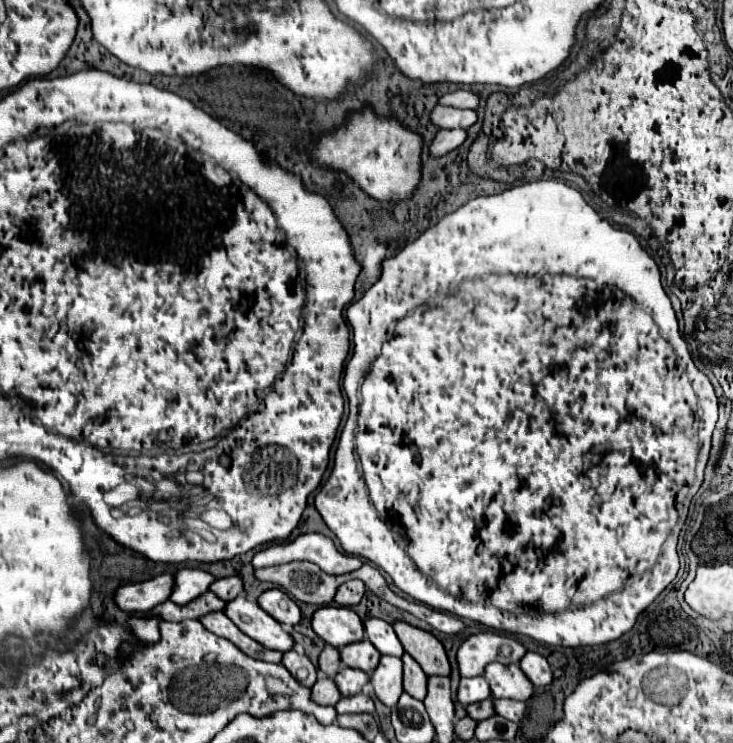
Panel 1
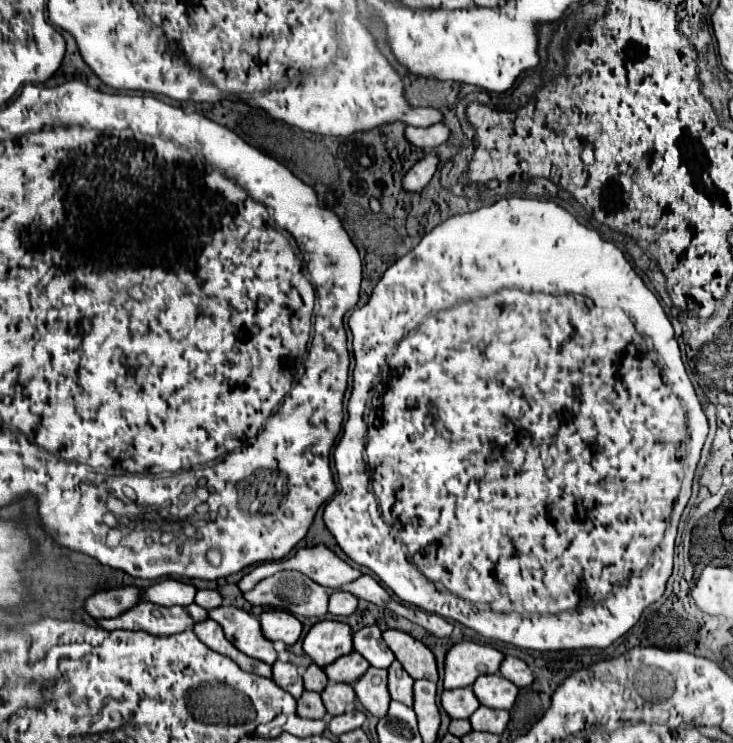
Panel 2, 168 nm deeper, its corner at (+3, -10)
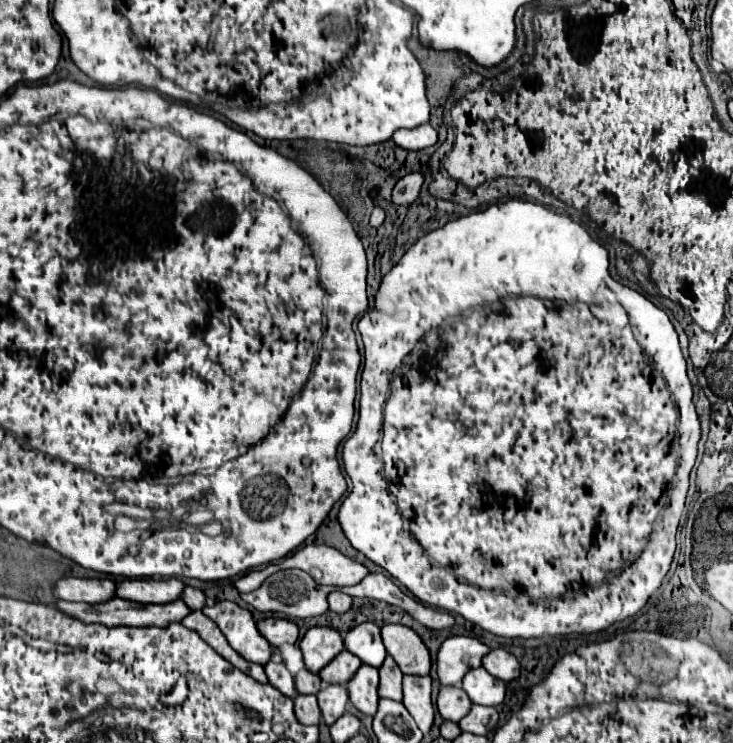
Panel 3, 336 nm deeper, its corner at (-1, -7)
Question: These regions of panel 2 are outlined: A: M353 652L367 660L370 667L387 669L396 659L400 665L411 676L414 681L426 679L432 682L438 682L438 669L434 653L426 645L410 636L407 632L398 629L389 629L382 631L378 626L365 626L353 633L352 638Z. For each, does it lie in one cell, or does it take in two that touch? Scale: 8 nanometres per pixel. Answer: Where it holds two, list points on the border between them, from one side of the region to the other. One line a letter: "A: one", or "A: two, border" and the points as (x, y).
A: two, border (383, 631), (381, 634), (383, 642), (395, 658)

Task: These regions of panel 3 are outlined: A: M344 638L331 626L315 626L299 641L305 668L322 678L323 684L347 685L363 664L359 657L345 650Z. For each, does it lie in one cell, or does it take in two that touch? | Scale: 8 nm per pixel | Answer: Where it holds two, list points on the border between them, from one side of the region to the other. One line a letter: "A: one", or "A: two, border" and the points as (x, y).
A: two, border (344, 650), (338, 652), (316, 673)

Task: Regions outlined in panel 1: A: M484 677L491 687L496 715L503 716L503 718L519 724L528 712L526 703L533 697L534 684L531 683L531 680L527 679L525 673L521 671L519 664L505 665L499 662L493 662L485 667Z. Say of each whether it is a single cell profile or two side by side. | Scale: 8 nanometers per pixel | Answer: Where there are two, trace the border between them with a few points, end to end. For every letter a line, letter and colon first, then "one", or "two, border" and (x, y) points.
A: two, border (494, 699), (517, 699), (525, 703)

